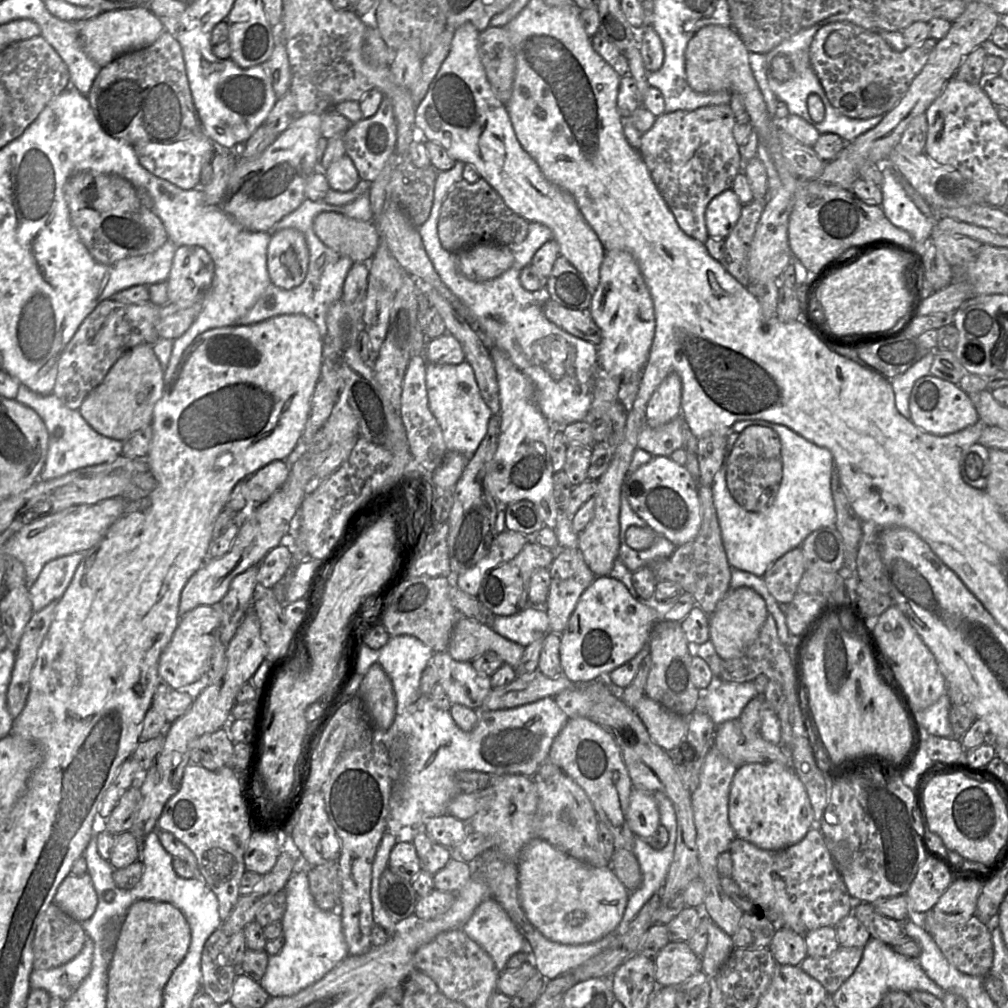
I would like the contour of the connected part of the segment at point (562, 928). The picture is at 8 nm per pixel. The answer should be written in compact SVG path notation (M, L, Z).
M540 838L530 840L520 851L517 862L518 895L529 922L547 939L566 945L598 941L620 923L630 892L611 867L597 868L573 858Z

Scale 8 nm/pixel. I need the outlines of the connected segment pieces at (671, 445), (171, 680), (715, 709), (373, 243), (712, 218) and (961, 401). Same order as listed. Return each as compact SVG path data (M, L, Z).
M682 415L658 427L647 424L641 428L637 448L653 456L667 456L683 447L684 429L688 427Z
M200 605L182 615L159 659L158 673L161 680L174 689L198 681L207 672L207 658L220 626L221 614L217 606Z
M753 681L710 684L708 690L700 694L696 710L706 713L715 725L737 719L747 703L758 695Z
M334 212L318 214L313 230L335 252L368 266L380 242L380 232L373 221L358 221Z
M731 188L715 196L705 211L708 236L715 239L725 239L735 227L742 207L743 204Z
M933 375L918 379L911 391L909 408L911 421L921 430L937 436L946 436L974 425L980 419L969 395L958 384Z

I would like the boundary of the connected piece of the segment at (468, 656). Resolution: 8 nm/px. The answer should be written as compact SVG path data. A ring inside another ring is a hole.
M466 617L455 624L447 648L451 657L460 662L471 662L485 652L493 651L512 667L519 665L524 650L524 646L502 637L477 620Z

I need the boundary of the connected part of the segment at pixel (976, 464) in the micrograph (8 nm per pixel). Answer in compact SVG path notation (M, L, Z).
M979 442L965 449L960 459L963 480L977 489L985 489L990 474L989 449Z

